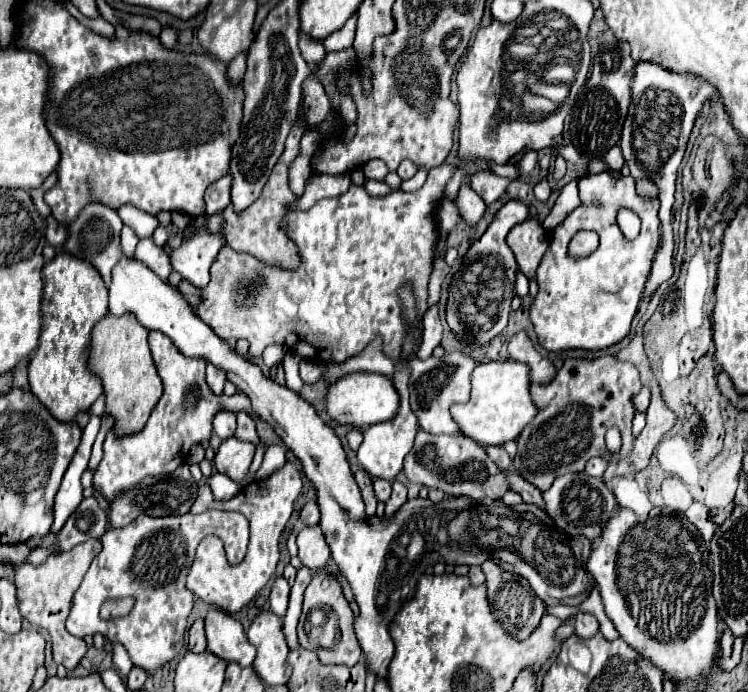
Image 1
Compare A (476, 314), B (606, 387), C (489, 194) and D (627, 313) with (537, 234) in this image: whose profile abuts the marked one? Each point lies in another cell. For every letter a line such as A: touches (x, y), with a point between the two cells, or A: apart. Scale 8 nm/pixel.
A: touches (508, 245)
B: apart
C: apart
D: touches (543, 255)

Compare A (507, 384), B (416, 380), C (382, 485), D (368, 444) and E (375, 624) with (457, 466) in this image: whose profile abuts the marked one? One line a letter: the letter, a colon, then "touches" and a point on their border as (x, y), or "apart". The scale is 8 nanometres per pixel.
A: touches (472, 439)
B: touches (438, 434)
C: apart
D: touches (409, 449)
E: touches (465, 496)

